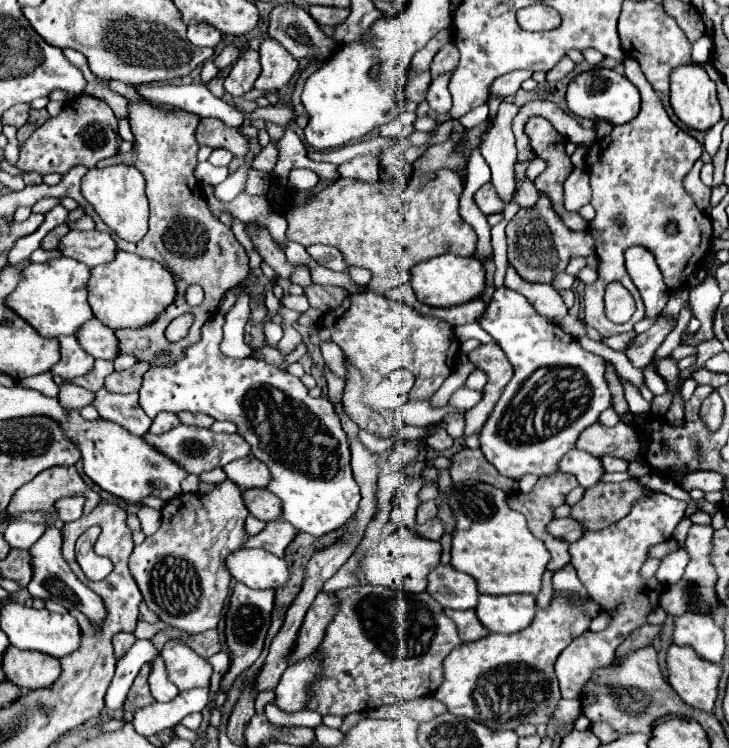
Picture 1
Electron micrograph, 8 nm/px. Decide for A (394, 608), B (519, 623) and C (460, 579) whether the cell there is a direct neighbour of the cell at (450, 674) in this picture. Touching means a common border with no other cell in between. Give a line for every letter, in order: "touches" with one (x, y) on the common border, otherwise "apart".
A: touches (442, 667)
B: touches (518, 630)
C: apart

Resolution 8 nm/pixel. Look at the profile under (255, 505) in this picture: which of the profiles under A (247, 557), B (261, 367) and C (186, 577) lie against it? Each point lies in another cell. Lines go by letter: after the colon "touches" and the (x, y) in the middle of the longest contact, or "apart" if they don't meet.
A: apart
B: touches (278, 499)
C: touches (245, 503)

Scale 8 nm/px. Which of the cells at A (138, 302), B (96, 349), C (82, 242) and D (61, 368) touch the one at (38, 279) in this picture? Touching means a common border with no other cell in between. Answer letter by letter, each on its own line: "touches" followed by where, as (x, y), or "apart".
A: touches (86, 295)
B: touches (83, 325)
C: touches (78, 260)
D: touches (66, 335)

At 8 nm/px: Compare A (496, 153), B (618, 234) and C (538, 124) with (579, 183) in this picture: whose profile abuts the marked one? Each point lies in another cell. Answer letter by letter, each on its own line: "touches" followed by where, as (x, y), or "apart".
A: apart
B: touches (589, 183)
C: touches (563, 194)

